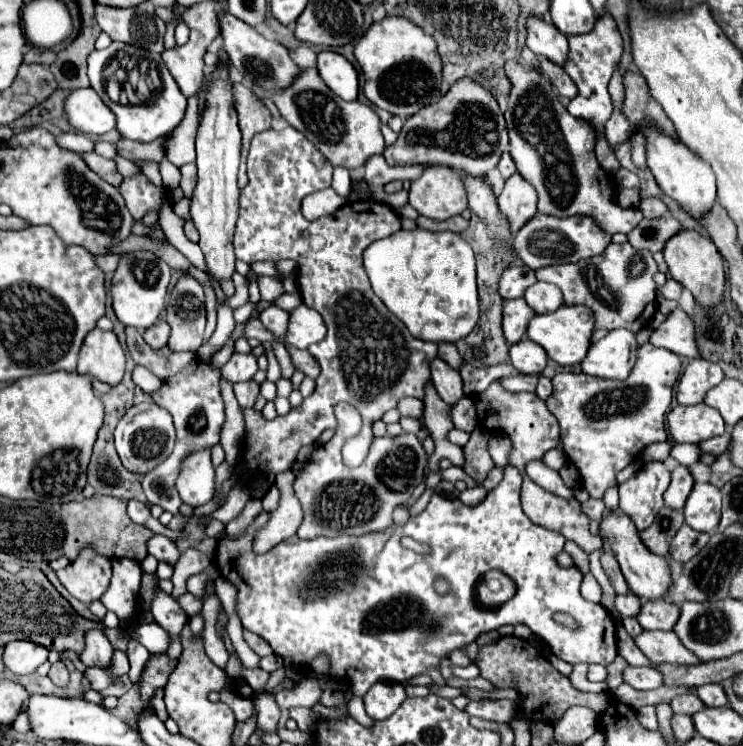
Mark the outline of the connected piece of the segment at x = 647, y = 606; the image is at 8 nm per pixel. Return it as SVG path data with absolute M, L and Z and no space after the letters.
M662 600L662 602L644 602L640 608L640 614L636 616L640 626L644 630L664 630L670 632L674 630L678 618L680 618L680 608Z

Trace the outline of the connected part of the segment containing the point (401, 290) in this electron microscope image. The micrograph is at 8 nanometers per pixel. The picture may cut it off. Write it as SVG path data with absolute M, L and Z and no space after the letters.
M400 230L372 242L364 252L364 268L372 290L400 318L414 338L426 342L458 342L478 322L478 292L472 246L454 232Z

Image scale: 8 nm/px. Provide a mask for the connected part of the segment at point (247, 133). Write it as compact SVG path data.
M234 84L234 106L238 112L238 124L242 132L242 162L238 170L238 186L244 188L248 182L246 176L246 156L248 156L248 146L254 134L268 130L270 128L270 110L256 98L252 96L250 88L244 84Z

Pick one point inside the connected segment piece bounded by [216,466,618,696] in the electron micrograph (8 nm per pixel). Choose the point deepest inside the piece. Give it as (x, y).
(388, 623)

